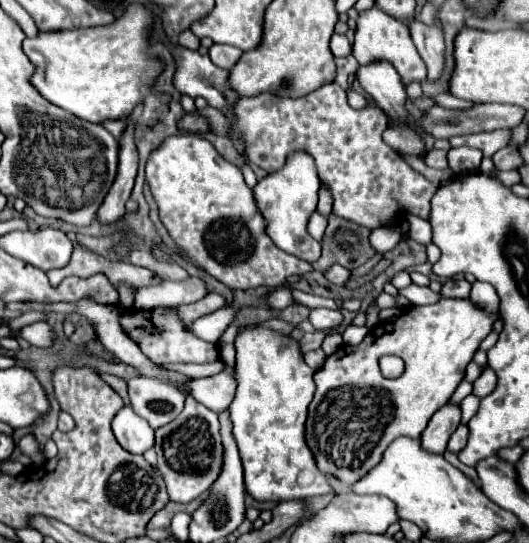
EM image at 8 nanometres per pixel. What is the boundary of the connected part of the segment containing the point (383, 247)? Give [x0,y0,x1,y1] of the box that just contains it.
[369,227,408,254]

